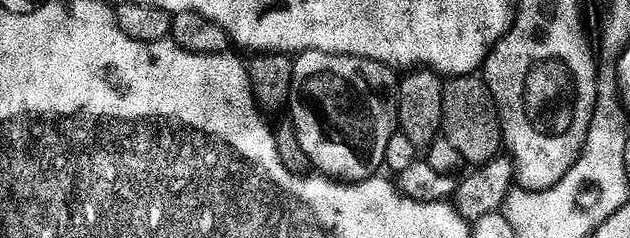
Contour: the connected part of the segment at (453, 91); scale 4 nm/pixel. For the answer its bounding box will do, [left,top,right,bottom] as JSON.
[441,73,503,168]

